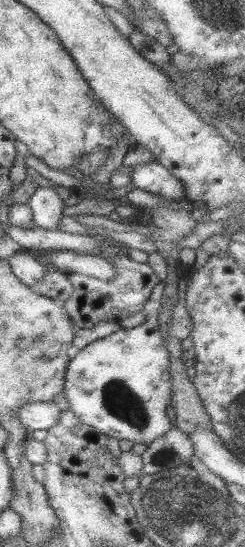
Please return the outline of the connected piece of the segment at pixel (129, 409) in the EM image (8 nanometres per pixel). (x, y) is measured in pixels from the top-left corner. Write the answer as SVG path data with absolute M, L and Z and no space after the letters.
M164 282L157 284L146 302L144 315L146 322L139 326L117 330L102 340L96 340L81 348L69 361L65 375L63 392L71 410L81 422L98 432L118 440L130 440L132 444L152 444L164 436L173 426L168 417L168 406L172 404L172 374L170 372L170 353L167 342L160 332L158 312L163 302Z

